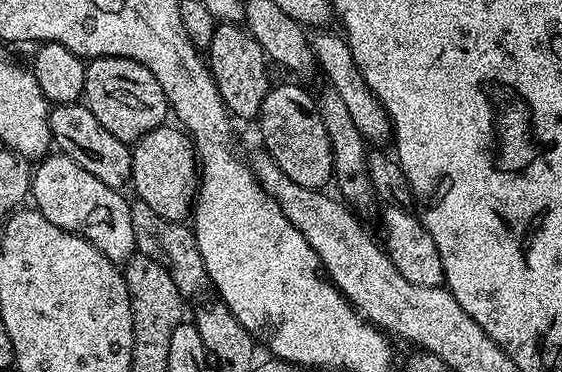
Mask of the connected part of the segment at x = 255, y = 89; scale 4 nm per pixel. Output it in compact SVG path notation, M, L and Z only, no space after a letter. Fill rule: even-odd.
M237 23L218 24L215 35L207 50L207 64L219 87L219 95L234 118L249 121L260 114L263 99L269 94L270 62L265 56L263 47L249 34L249 30Z

